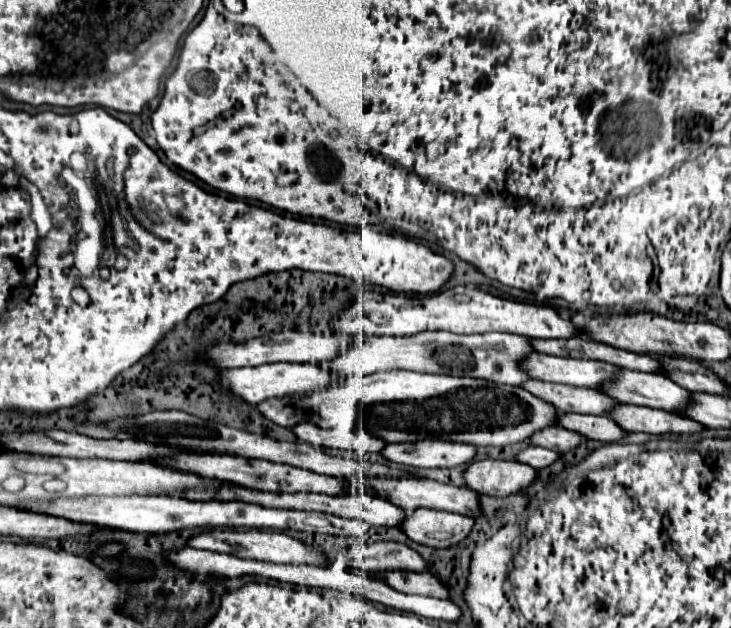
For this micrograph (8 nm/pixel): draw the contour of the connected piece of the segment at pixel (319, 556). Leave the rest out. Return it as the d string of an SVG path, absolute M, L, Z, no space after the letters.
M210 530L200 536L194 536L188 540L188 546L212 550L212 552L224 552L246 560L262 560L262 562L274 562L274 564L306 564L306 566L328 566L326 554L314 546L300 542L292 536L286 536L282 532L262 532L262 530L250 530L250 532L234 532L234 530Z

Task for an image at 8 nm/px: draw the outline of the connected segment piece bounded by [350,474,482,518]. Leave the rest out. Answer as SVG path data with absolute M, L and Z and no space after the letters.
M362 474L350 478L350 486L354 492L366 492L366 490L374 490L380 498L404 508L406 512L418 510L418 508L432 508L432 510L446 510L446 512L456 512L462 516L472 516L478 518L482 516L482 506L480 506L480 496L478 492L462 486L448 486L448 484L440 484L436 480L426 480L426 478L366 478Z

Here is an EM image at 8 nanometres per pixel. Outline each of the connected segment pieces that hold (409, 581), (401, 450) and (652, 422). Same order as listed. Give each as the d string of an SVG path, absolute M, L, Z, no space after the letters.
M384 572L386 584L404 594L420 594L450 600L452 592L440 578L434 578L430 572Z
M426 438L412 444L388 444L382 454L390 462L412 468L456 468L474 460L476 446Z
M632 404L618 406L610 414L610 418L624 430L646 434L696 434L706 428L698 422L692 422L692 418L686 418L676 412Z

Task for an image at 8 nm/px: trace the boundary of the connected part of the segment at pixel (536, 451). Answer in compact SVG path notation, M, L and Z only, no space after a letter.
M530 446L530 448L526 448L526 450L522 450L522 452L518 454L518 460L520 460L520 462L530 464L532 468L538 468L538 470L554 464L554 462L560 460L560 458L562 458L562 454L558 454L558 452L554 452L554 450L546 450L546 448L542 448L542 446Z

